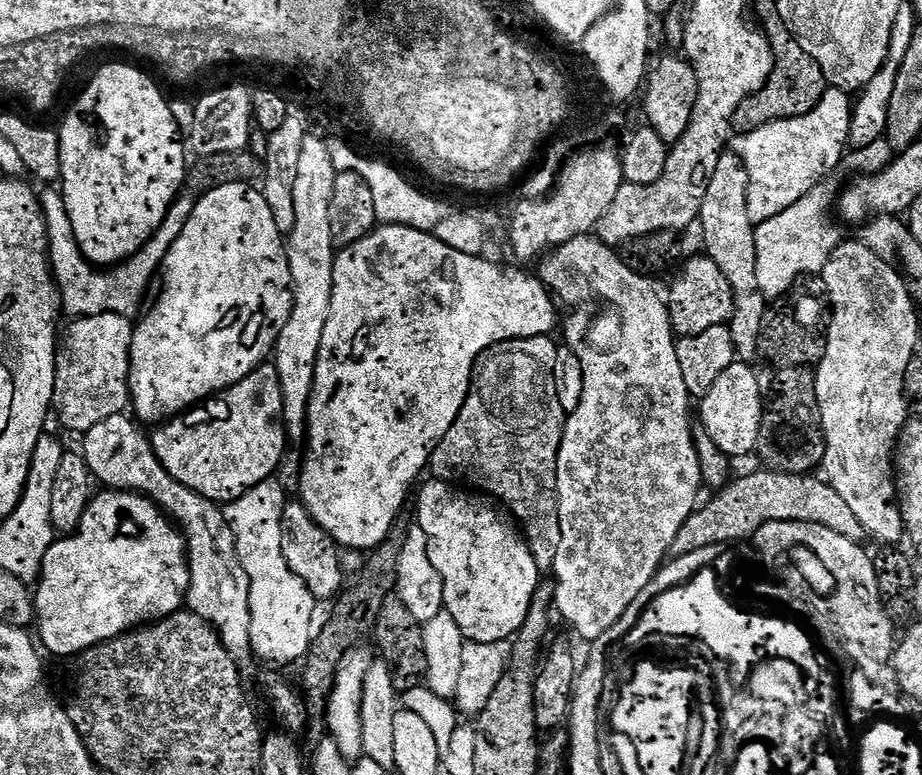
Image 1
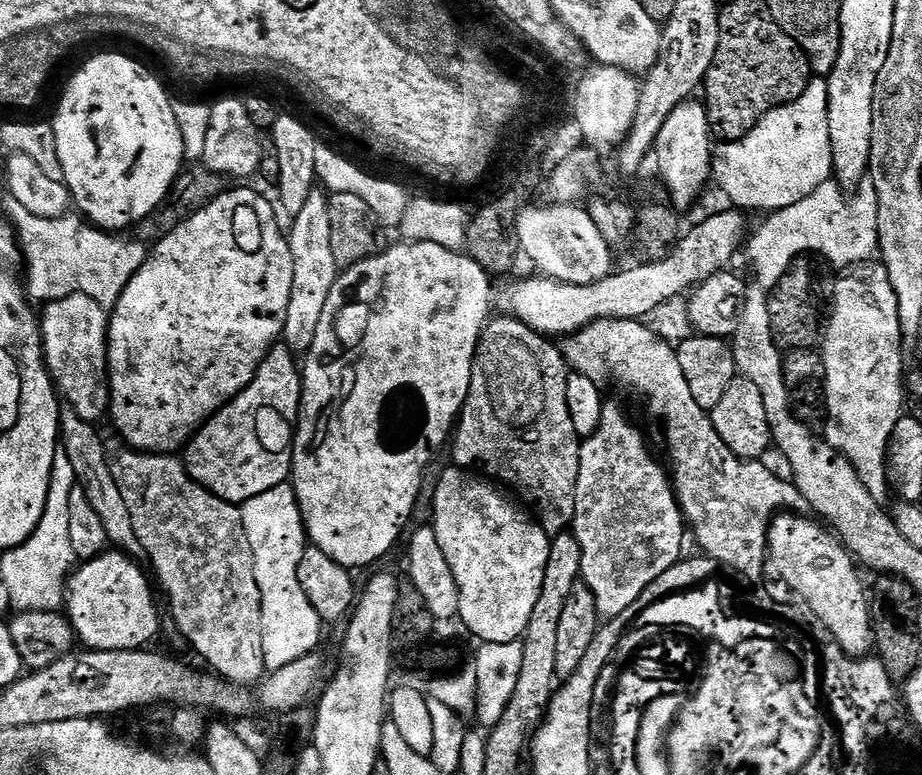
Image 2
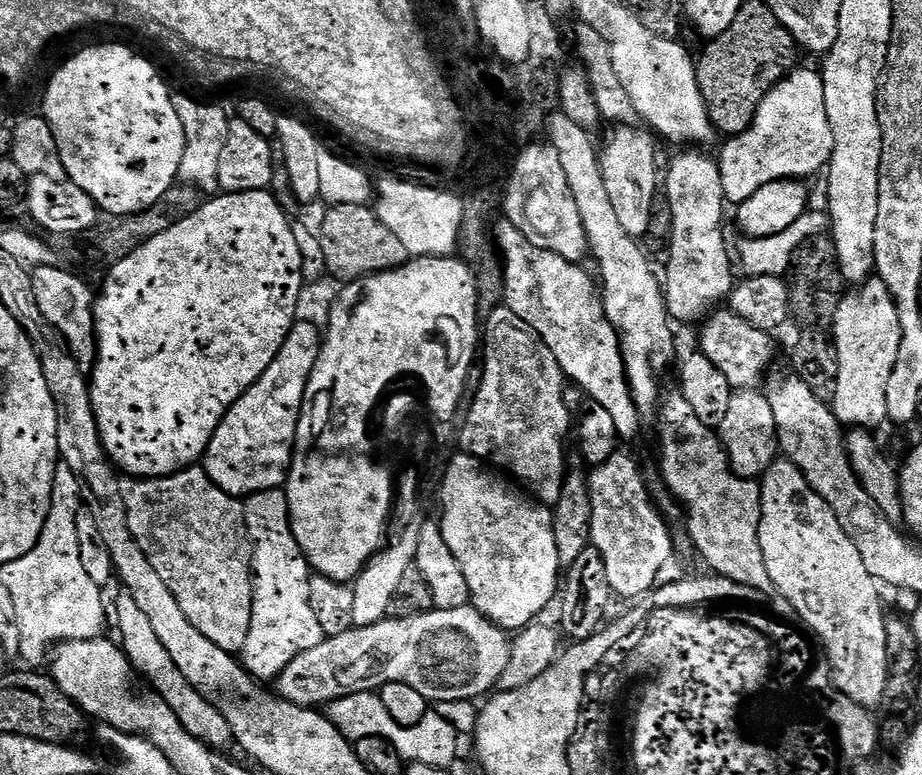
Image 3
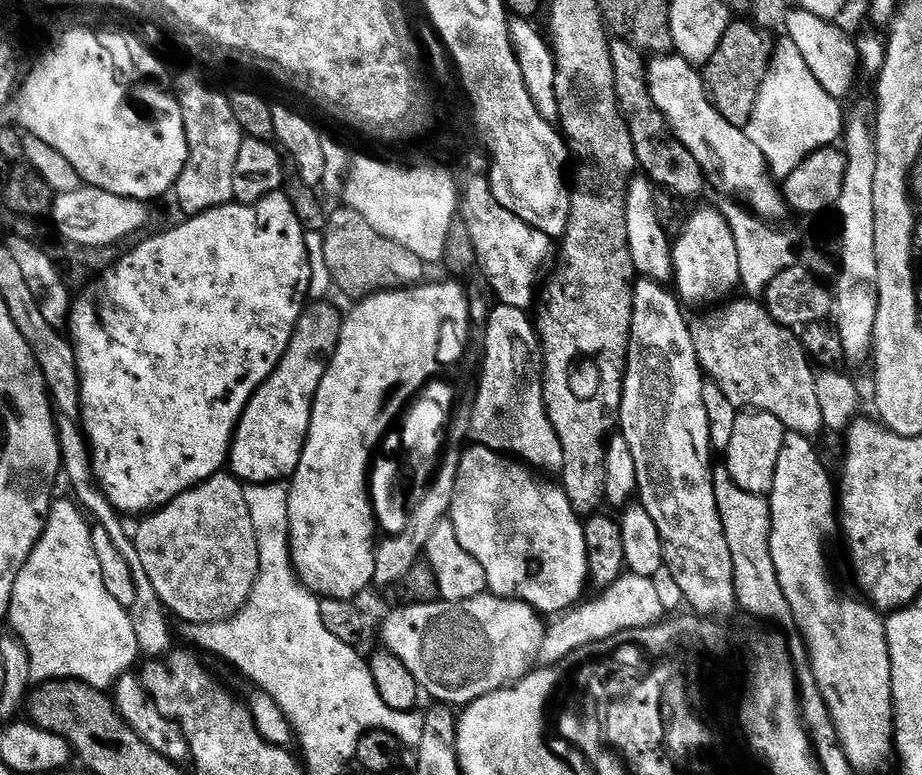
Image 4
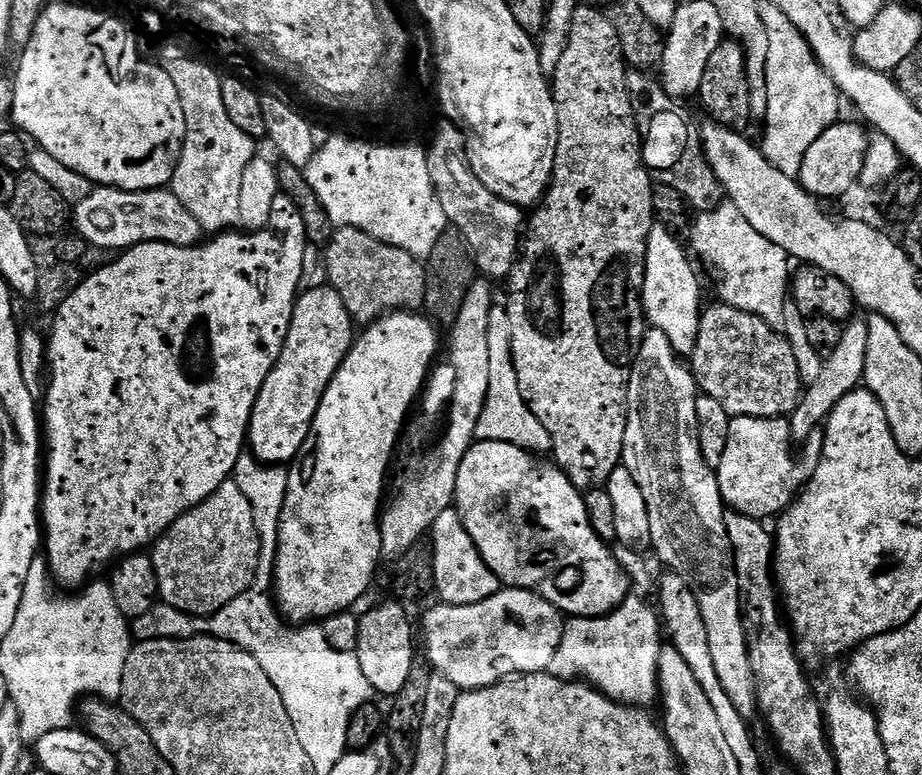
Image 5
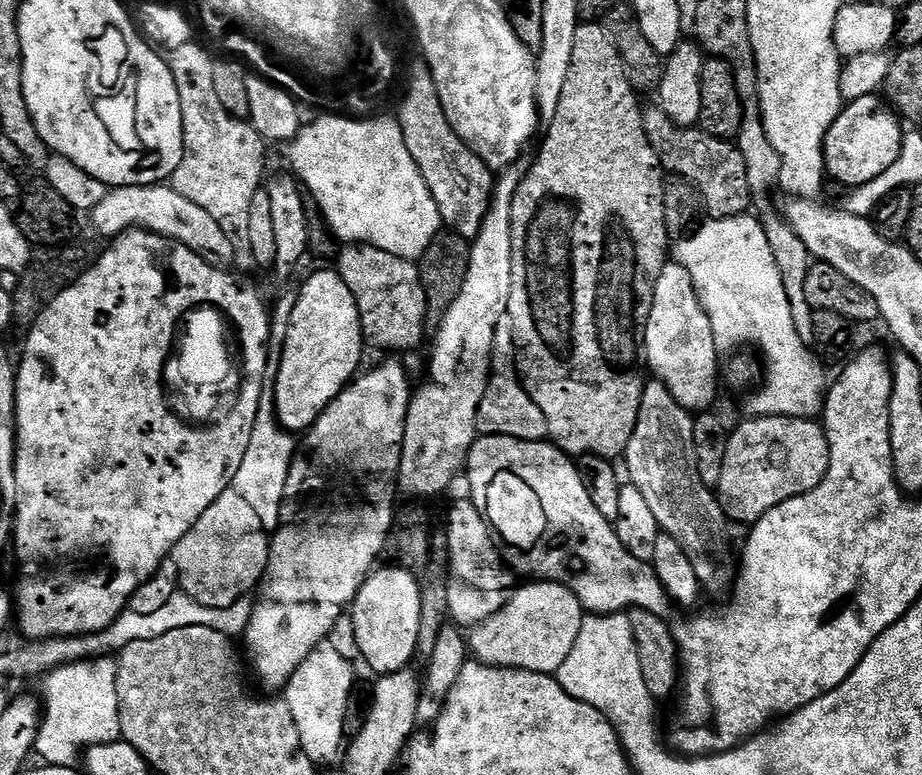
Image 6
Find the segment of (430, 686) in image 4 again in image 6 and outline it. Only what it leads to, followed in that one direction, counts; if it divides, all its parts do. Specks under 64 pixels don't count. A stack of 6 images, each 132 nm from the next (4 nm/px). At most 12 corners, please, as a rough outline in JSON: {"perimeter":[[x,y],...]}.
{"perimeter":[[528,582],[467,633],[491,668],[555,674],[586,609]]}

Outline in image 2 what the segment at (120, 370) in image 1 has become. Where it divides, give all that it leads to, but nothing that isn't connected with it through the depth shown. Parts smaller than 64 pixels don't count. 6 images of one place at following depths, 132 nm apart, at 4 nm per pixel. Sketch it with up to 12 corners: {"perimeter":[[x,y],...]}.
{"perimeter":[[86,294],[43,305],[44,363],[74,414],[110,412],[109,313]]}

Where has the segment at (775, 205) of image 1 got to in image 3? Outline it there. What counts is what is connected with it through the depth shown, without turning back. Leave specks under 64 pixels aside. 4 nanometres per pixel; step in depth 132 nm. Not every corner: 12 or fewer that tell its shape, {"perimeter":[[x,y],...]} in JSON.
{"perimeter":[[797,67],[723,142],[732,206],[827,169],[823,75]]}

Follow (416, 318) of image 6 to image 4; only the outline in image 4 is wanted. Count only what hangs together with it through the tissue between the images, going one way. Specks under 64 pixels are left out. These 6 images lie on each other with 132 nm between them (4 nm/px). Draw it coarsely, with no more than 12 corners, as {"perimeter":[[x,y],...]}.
{"perimeter":[[329,211],[324,264],[349,301],[415,288],[418,254],[362,214]]}

